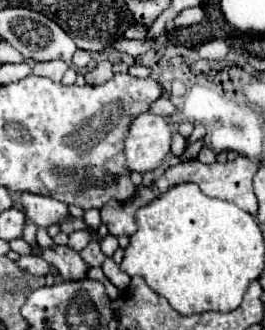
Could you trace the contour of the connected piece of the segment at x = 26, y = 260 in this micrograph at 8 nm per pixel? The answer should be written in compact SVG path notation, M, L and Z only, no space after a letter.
M23 255L23 257L19 257L17 267L31 273L31 275L47 275L49 273L49 263L39 255Z

